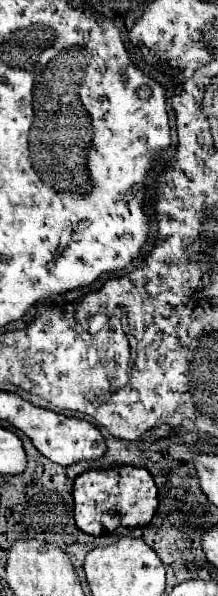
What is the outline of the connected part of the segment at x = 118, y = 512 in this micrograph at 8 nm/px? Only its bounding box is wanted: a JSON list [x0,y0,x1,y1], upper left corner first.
[73,465,157,535]

